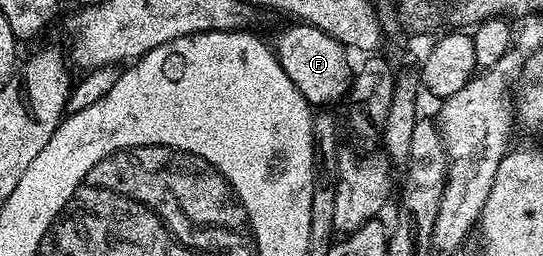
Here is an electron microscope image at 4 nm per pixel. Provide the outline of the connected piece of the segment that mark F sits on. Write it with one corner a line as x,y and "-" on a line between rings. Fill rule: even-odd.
297,21
291,26
294,27
283,28
277,35
277,43
275,42
277,60
279,65
283,65
283,73
287,73
287,77
291,77
291,85
295,85
295,89
299,89
299,93
303,93
303,97
311,105
337,103
344,95
346,98
350,94
351,80
355,74
354,68
352,66
349,68
350,52
338,39
315,29
309,23

